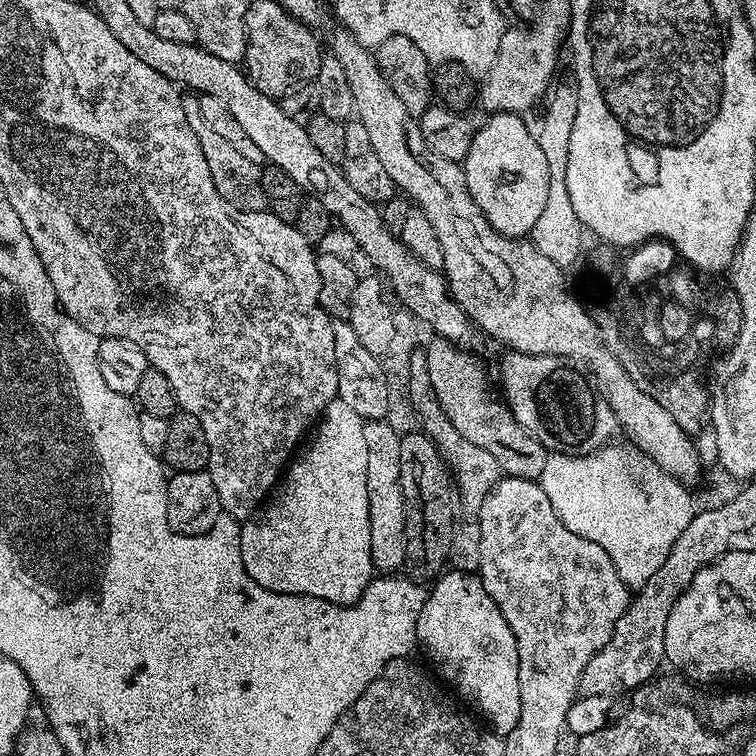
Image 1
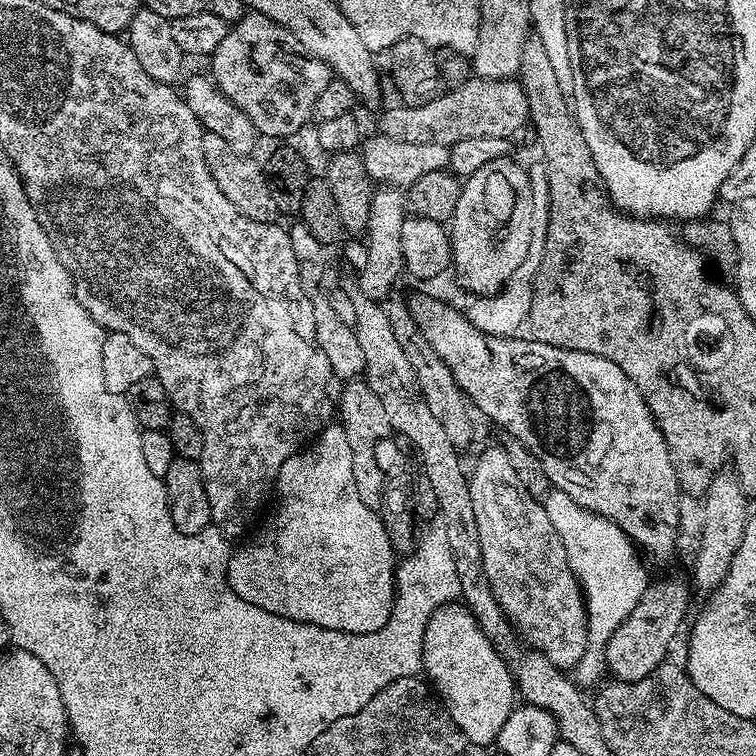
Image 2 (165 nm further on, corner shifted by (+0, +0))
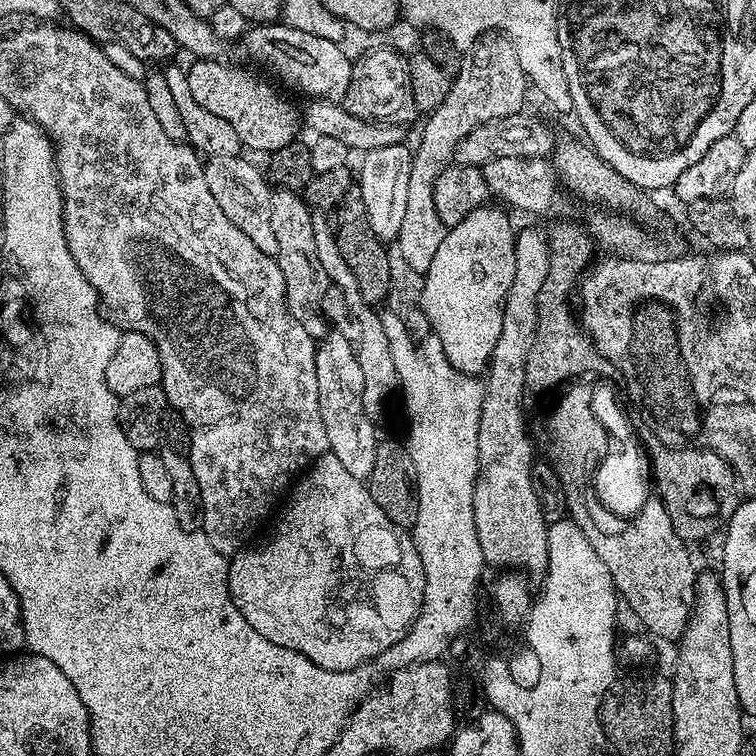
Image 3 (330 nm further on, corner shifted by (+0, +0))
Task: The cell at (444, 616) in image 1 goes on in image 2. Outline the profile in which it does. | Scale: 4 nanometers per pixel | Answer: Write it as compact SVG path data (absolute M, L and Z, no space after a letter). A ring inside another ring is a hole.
M463 603L444 604L441 608L434 610L424 635L423 671L426 676L428 672L427 679L430 681L431 687L438 693L454 726L458 726L458 730L462 734L466 734L466 738L470 738L470 742L485 746L495 745L502 726L506 726L506 718L510 718L512 709L517 707L516 682L512 678L508 664L500 657L498 650L490 642L490 638L486 638L486 634L482 634L482 626L478 626L474 614L464 607Z

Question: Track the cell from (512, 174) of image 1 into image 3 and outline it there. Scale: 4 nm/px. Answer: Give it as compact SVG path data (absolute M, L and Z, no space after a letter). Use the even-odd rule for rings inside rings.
M485 206L474 210L462 222L458 222L458 226L447 229L442 238L442 246L438 246L438 251L435 252L434 258L430 262L430 270L423 273L424 275L424 293L421 296L421 304L431 331L442 340L442 345L445 346L445 352L448 355L448 360L456 368L456 371L465 374L480 374L487 369L488 360L494 354L494 346L498 342L498 334L502 334L502 310L504 309L504 299L510 290L510 282L514 282L514 252L516 250L516 234L518 231L517 225L512 225L512 220L507 216L509 213L503 207L492 208L493 206Z

